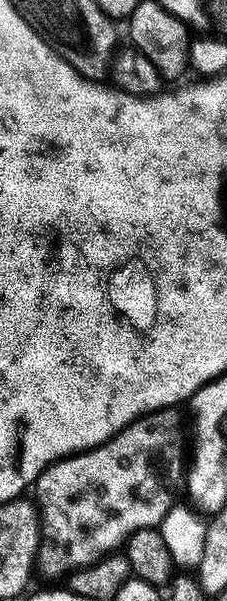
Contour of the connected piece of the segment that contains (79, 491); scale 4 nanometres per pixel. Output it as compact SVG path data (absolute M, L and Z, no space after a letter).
M167 408L165 410L154 410L150 414L144 414L137 418L132 424L128 424L114 438L109 438L104 444L96 448L86 450L82 454L73 454L71 458L63 458L61 462L53 464L34 481L32 487L32 498L38 508L38 525L40 527L40 541L38 544L38 557L36 559L37 573L42 573L46 578L58 578L69 576L76 570L83 570L85 566L91 566L92 563L105 558L107 554L121 551L125 547L129 538L140 529L152 529L159 527L164 520L167 512L175 505L174 489L181 487L184 482L184 462L182 466L182 457L188 454L188 430L182 427L181 409Z

